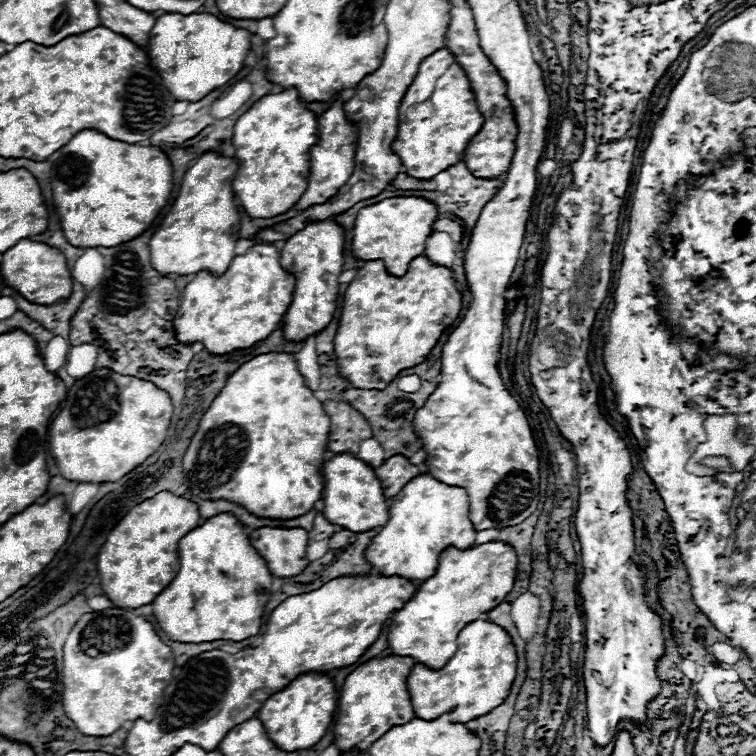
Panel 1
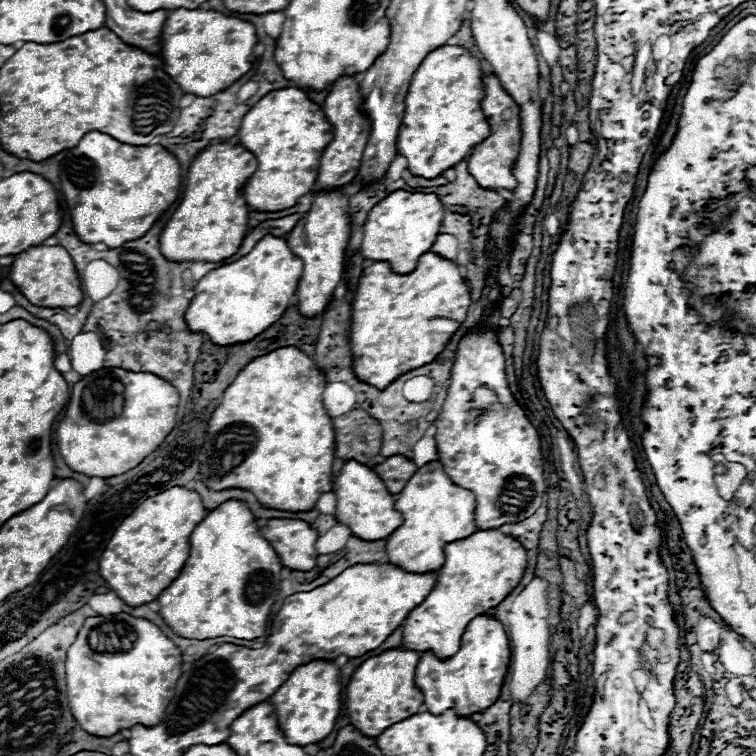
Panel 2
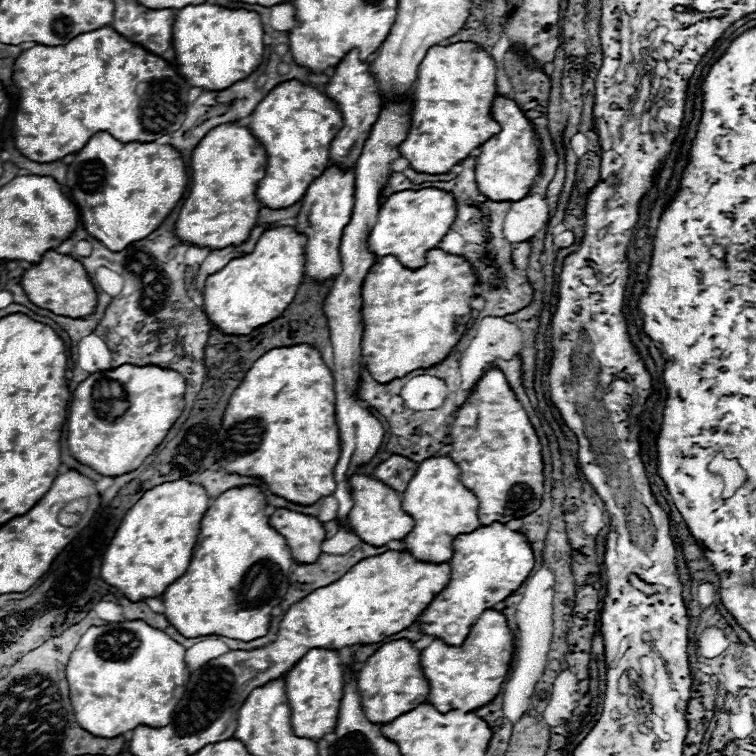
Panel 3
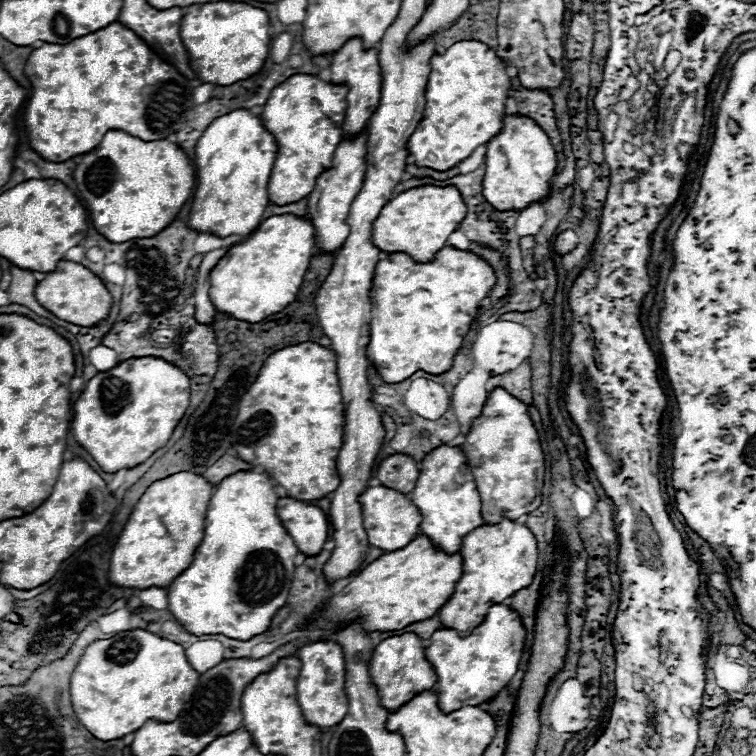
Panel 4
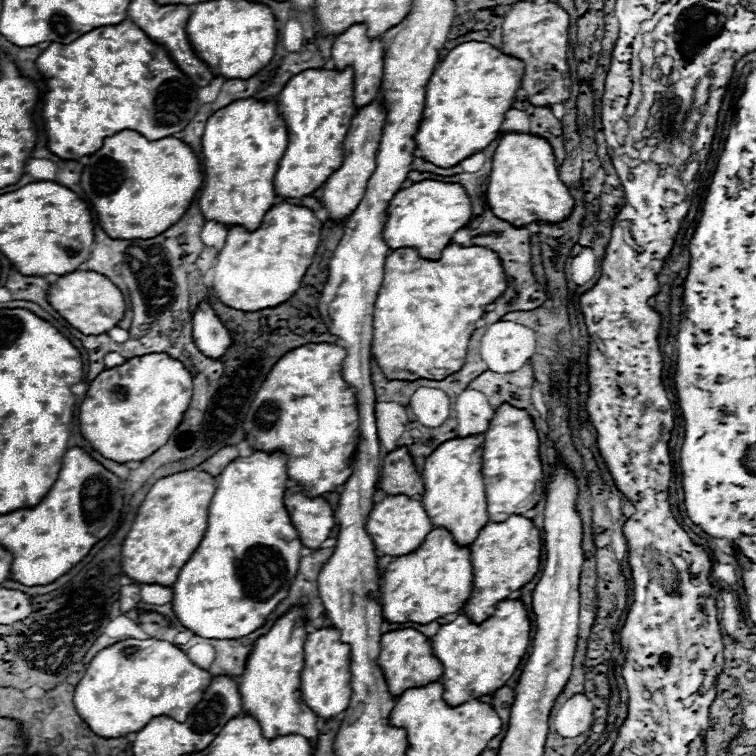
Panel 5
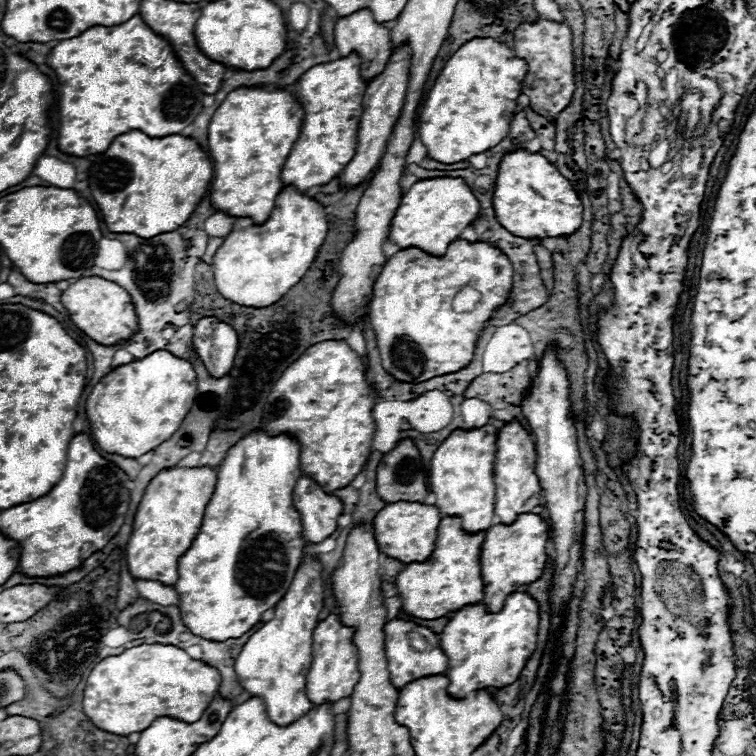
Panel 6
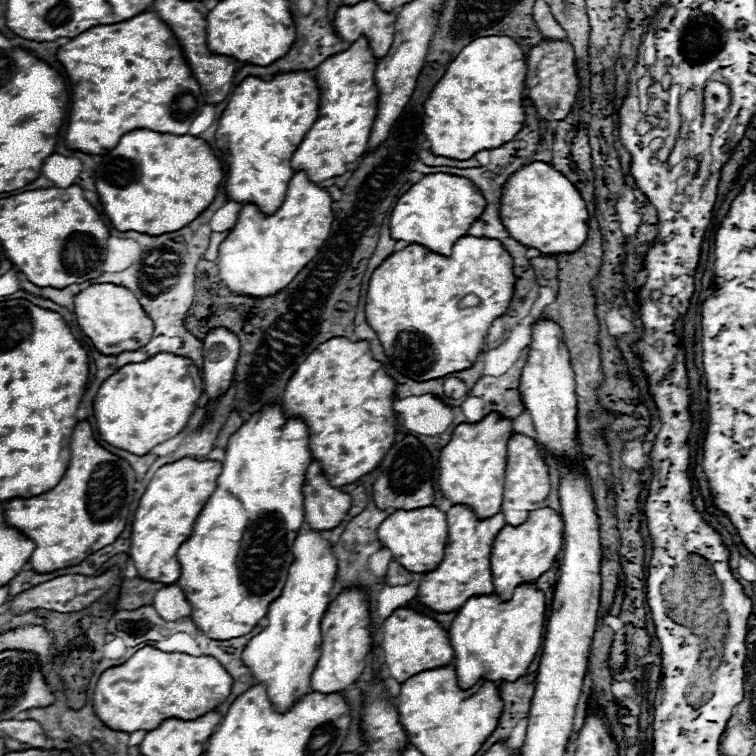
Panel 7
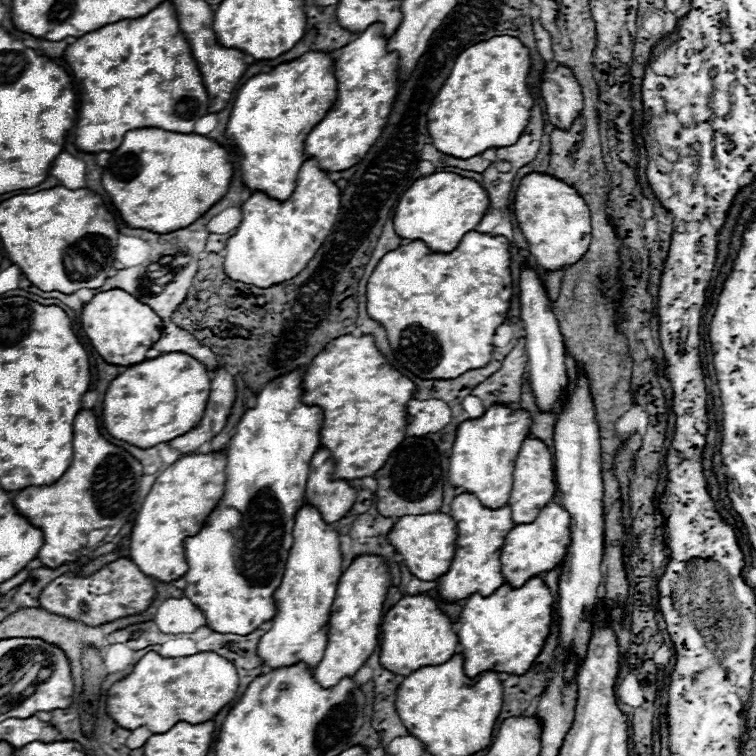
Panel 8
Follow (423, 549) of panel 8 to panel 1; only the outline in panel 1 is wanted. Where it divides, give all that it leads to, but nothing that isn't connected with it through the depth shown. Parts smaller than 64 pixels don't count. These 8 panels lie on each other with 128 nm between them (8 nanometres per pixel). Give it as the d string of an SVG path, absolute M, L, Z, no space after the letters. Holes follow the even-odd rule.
M336 454L324 462L324 518L332 524L348 528L352 532L368 532L382 528L390 520L390 510L384 498L384 488L376 480L374 468L356 456Z

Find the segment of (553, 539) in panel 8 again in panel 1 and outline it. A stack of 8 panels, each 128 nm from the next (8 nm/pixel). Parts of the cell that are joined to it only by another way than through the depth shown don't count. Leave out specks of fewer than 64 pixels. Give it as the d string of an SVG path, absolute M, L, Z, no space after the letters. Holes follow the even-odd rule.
M486 542L468 550L446 548L440 554L434 576L420 584L420 590L392 614L388 648L396 656L412 656L416 662L440 670L456 652L460 630L482 612L496 608L516 582L516 552L510 544Z

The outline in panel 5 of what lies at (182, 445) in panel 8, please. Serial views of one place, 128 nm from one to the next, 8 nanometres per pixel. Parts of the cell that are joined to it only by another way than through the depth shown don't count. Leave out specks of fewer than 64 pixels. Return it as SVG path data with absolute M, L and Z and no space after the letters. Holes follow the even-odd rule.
M202 302L192 314L192 338L196 348L200 348L204 356L212 356L214 360L222 358L224 352L232 346L228 330L224 328L224 324L214 314L208 302Z

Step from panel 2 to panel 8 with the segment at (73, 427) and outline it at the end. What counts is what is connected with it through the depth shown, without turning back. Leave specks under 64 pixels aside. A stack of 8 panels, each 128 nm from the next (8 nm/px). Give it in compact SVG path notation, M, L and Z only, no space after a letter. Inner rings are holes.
M168 352L128 366L126 372L110 382L102 402L102 422L110 436L138 448L152 448L192 430L202 420L208 398L210 372L206 366L184 352Z

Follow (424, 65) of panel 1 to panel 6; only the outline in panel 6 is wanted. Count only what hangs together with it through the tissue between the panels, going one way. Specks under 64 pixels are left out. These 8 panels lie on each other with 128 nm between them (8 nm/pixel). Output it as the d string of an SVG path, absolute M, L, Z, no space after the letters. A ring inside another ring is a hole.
M476 38L460 46L436 78L420 112L418 136L428 156L444 164L454 164L502 142L510 132L526 72L528 64L494 38Z

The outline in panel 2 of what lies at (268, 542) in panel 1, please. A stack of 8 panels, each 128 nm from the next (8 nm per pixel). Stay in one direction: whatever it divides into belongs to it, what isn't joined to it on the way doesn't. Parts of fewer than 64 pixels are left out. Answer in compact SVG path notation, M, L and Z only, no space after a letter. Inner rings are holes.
M272 518L260 528L262 536L274 546L282 564L292 570L312 570L318 558L314 548L318 532L304 520Z

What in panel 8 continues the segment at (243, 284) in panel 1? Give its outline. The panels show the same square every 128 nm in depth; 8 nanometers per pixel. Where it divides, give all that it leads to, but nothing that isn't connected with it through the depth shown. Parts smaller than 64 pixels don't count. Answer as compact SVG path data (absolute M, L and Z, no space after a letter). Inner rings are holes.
M310 158L298 172L298 184L292 196L284 202L268 198L264 192L254 192L242 204L242 222L236 234L228 238L224 248L224 270L232 280L268 288L290 280L302 272L322 246L332 230L340 210L340 188L330 180L328 172L318 166L318 160Z

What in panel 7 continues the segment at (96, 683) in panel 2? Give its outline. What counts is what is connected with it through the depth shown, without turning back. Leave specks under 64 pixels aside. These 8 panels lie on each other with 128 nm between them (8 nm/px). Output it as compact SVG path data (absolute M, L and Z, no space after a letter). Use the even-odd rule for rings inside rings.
M152 646L138 650L122 666L106 670L94 690L94 710L112 730L154 730L168 718L196 720L222 704L232 692L232 676L212 656L162 652Z

